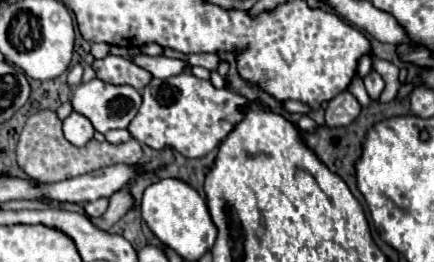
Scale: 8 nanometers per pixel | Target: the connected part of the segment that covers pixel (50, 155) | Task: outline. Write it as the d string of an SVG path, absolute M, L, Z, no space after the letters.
M40 110L26 120L26 126L20 134L18 142L18 164L20 168L38 182L62 182L64 178L76 178L80 174L88 174L92 170L100 170L112 164L136 164L142 158L142 146L134 138L122 144L98 142L90 140L84 148L72 146L62 134L62 122L58 120L56 112Z

